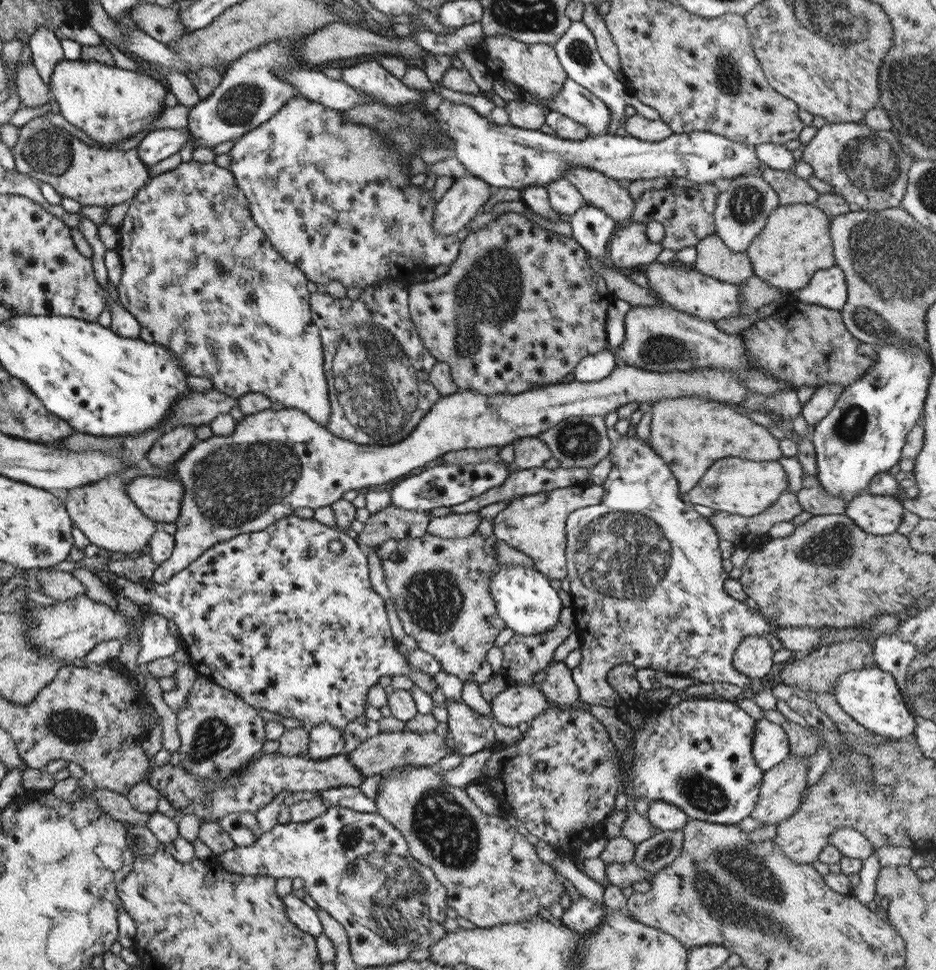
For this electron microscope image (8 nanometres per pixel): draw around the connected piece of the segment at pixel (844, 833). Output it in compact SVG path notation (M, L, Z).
M847 826L837 828L829 844L838 848L843 856L856 858L862 862L875 852L873 844L863 834Z

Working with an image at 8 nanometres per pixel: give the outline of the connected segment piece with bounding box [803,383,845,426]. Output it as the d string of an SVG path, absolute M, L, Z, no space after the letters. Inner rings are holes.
M832 383L816 389L812 398L803 407L803 416L808 425L818 425L832 411L844 389L844 386Z

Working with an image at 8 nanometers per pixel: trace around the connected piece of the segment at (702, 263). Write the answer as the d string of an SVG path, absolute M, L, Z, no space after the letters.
M716 232L705 236L695 247L697 250L695 268L706 276L720 282L741 285L754 275L747 252L734 252L724 244Z

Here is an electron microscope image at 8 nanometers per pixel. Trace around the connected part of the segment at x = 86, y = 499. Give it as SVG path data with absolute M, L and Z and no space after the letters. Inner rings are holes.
M134 468L111 474L103 480L71 488L66 498L66 512L69 519L78 530L88 537L92 544L96 544L110 552L142 552L148 546L159 525L142 514L141 510L125 493L125 486L139 475Z

